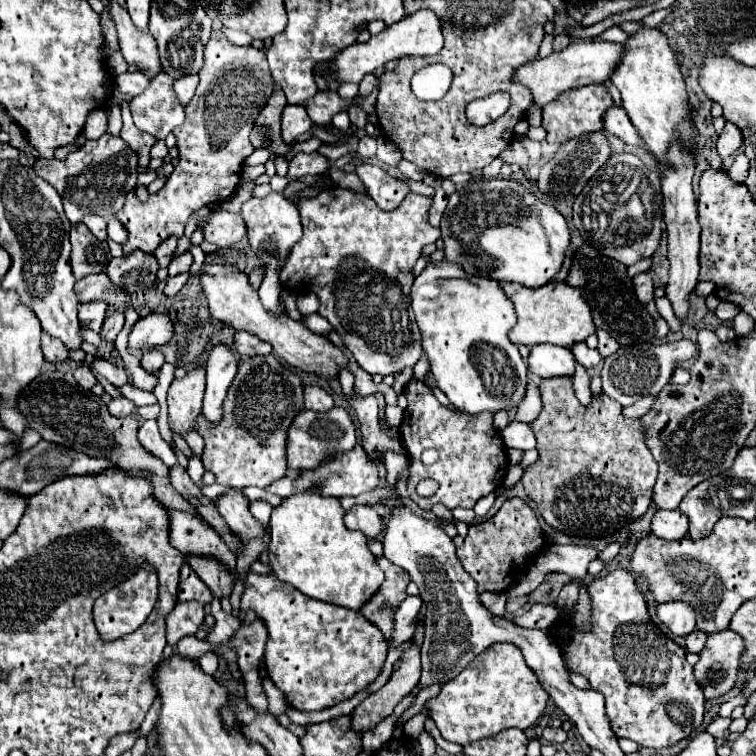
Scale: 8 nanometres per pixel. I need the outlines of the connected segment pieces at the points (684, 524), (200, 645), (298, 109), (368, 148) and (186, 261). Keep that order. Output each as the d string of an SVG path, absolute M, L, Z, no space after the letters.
M658 510L652 518L652 534L662 540L680 540L688 534L688 518L680 510Z
M190 635L182 638L182 640L176 644L176 650L178 650L178 654L182 654L182 656L186 656L186 658L198 660L204 652L212 650L212 646L210 646L206 640L198 640L195 635Z
M288 104L282 112L282 138L286 144L294 142L300 134L308 132L312 128L312 120L304 106Z
M364 136L364 138L360 138L358 154L360 154L362 158L370 158L370 156L374 156L374 154L376 154L376 138L372 138L372 136Z
M184 252L184 254L176 256L176 258L170 262L168 272L170 272L170 276L176 276L176 274L180 274L180 272L186 272L190 266L192 266L192 254L190 254L190 252Z

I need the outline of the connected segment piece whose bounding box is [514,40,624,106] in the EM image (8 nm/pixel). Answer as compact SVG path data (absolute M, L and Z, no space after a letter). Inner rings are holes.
M572 42L568 48L560 52L552 52L546 58L536 58L524 64L520 70L516 70L514 78L528 86L534 102L538 106L544 106L546 102L558 98L558 94L572 90L572 88L582 88L582 86L592 86L592 84L606 84L610 80L610 74L618 68L618 62L622 60L624 44L618 42Z

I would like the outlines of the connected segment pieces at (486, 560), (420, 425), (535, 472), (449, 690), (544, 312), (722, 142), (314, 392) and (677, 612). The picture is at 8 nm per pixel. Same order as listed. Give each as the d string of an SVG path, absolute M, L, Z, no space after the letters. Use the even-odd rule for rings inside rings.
M508 498L490 520L470 526L468 536L464 538L464 544L456 548L456 554L466 572L476 580L478 592L506 592L534 564L546 546L546 536L542 534L532 508L520 498Z
M410 380L404 388L404 396L408 406L398 432L410 458L410 498L424 510L430 510L438 502L452 510L474 508L480 498L496 492L506 476L508 458L506 446L492 424L492 414L454 414L444 408L434 398L432 390L420 380ZM422 478L434 478L440 482L440 488L434 496L422 498L416 494L416 484Z
M570 378L542 380L540 394L544 406L540 416L532 422L540 458L526 470L522 478L528 498L536 502L546 524L554 530L564 532L566 536L598 540L618 534L622 528L646 514L652 502L652 486L658 474L658 464L654 462L642 438L640 420L624 418L620 414L622 406L618 406L618 402L614 402L606 394L602 394L600 400L592 400L590 408L584 408L574 396Z
M496 644L496 646L490 646L486 652L482 652L478 658L474 658L468 664L468 668L462 670L454 680L446 682L436 698L426 700L424 708L428 710L428 716L436 722L444 740L466 746L470 742L476 742L478 738L494 736L506 728L528 730L542 716L548 700L550 696L546 696L546 690L542 690L542 684L538 682L538 676L534 674L534 670L526 666L522 652L512 644Z
M548 282L546 286L540 286L538 290L530 290L526 286L504 286L504 292L508 298L514 302L518 322L510 330L510 340L526 346L536 346L536 344L556 344L570 348L578 342L584 342L588 336L596 334L596 326L592 322L590 306L582 298L580 290L566 284L566 282Z
M726 122L724 132L718 138L718 154L720 154L720 158L728 158L728 156L736 154L740 150L740 146L742 146L740 130L734 124Z
M304 386L304 408L326 412L334 406L334 398L322 386Z
M666 602L656 606L656 618L674 634L674 636L688 636L694 626L694 610L686 602Z

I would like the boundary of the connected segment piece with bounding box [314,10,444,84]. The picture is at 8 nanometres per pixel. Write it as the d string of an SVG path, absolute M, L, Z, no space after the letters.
M418 10L412 16L402 18L400 22L396 22L390 28L384 28L380 34L372 36L366 44L352 44L346 50L342 50L334 60L330 62L320 62L314 68L316 76L328 76L338 84L344 82L360 82L366 74L372 74L376 68L386 66L386 62L390 60L398 60L402 56L428 56L428 54L438 54L442 50L442 30L440 30L440 22L438 18L430 12L430 10Z

